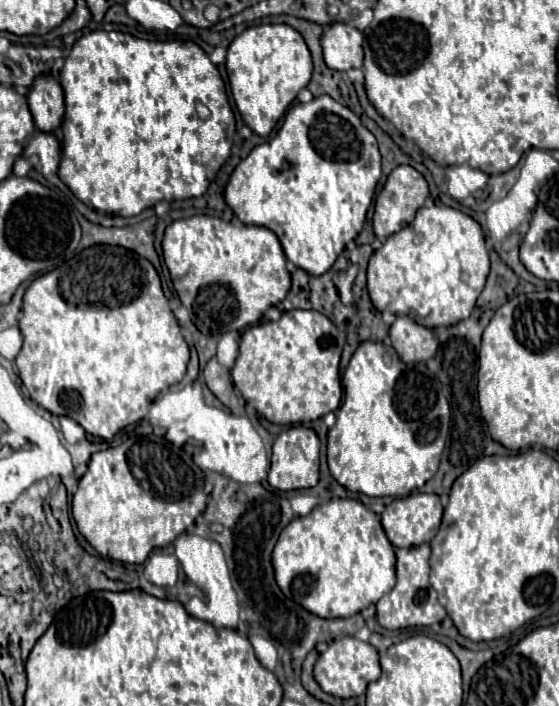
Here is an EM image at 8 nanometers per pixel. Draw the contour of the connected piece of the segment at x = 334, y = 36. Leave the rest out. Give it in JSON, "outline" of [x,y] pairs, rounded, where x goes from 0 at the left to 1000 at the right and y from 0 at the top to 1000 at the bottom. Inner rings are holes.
{"outline":[[[617,31],[592,34],[574,54],[574,65],[592,99],[621,102],[649,93],[649,48]]]}

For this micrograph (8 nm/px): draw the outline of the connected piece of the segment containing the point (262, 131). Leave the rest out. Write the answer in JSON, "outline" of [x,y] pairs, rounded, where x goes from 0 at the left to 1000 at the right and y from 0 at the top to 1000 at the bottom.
{"outline":[[[513,34],[449,37],[406,71],[406,108],[417,142],[438,176],[463,193],[478,193],[496,178],[535,127],[553,119],[556,102],[556,74],[542,51]]]}

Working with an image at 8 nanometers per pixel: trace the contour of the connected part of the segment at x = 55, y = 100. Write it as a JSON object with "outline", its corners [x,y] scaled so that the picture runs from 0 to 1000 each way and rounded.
{"outline":[[[95,108],[73,110],[73,116],[66,116],[59,127],[52,127],[48,142],[55,161],[63,167],[63,178],[73,187],[91,190],[109,178],[116,164],[116,144],[113,144],[113,127]]]}

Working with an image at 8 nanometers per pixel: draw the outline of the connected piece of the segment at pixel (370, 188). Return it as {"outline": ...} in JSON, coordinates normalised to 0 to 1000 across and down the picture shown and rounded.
{"outline":[[[571,136],[553,147],[521,150],[492,195],[456,207],[417,241],[403,266],[403,286],[435,317],[474,320],[492,329],[510,363],[531,380],[542,380],[560,391],[574,391],[603,368],[617,346],[646,329],[678,252],[682,218],[671,193],[621,150],[599,144],[592,136]]]}

